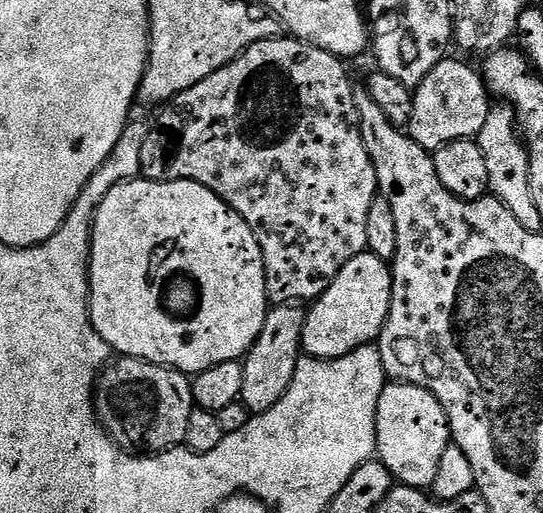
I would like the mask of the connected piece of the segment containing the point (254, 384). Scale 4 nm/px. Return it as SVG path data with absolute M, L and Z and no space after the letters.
M296 303L274 306L265 319L255 345L246 353L243 360L243 389L240 402L244 403L253 415L261 415L267 409L271 409L271 405L275 405L275 401L279 401L279 397L287 393L295 377L297 362L303 357L301 342L306 314L306 308Z

